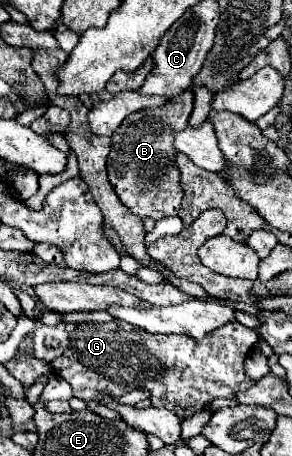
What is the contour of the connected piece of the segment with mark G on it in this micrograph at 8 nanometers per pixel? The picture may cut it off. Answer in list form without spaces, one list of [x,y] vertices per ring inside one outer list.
[[[109,321],[109,323],[77,323],[69,327],[69,349],[53,359],[53,369],[59,373],[71,387],[73,397],[81,401],[101,401],[99,395],[111,393],[115,397],[121,397],[127,391],[133,389],[149,389],[151,391],[151,403],[153,407],[165,407],[173,413],[177,413],[181,419],[191,417],[193,413],[205,409],[213,399],[235,399],[235,393],[249,389],[255,385],[253,379],[245,373],[245,359],[251,353],[253,345],[257,343],[257,335],[253,329],[243,327],[239,321],[229,321],[227,325],[211,331],[207,337],[195,341],[195,337],[189,335],[155,335],[147,333],[145,329],[139,329],[137,325],[125,323],[125,321]]]

